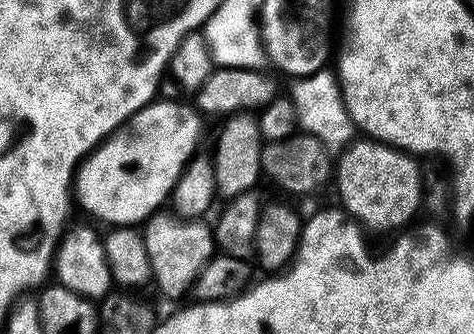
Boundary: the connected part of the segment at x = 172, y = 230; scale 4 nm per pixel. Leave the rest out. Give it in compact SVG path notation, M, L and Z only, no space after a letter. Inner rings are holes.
M176 214L153 215L149 224L143 227L145 248L149 258L149 270L152 282L169 299L177 299L180 295L188 296L197 274L207 265L207 261L215 254L215 235L209 227L196 218L182 218Z

